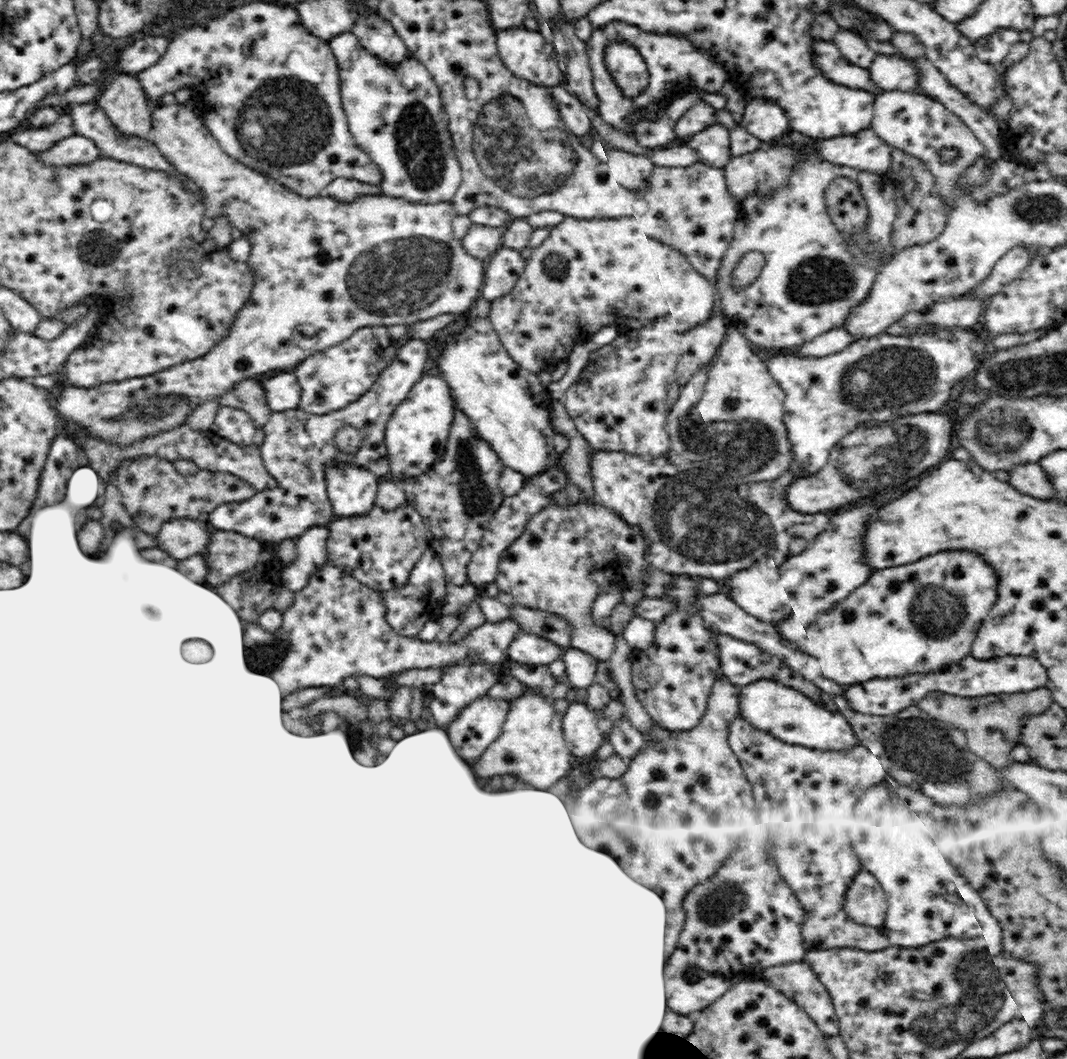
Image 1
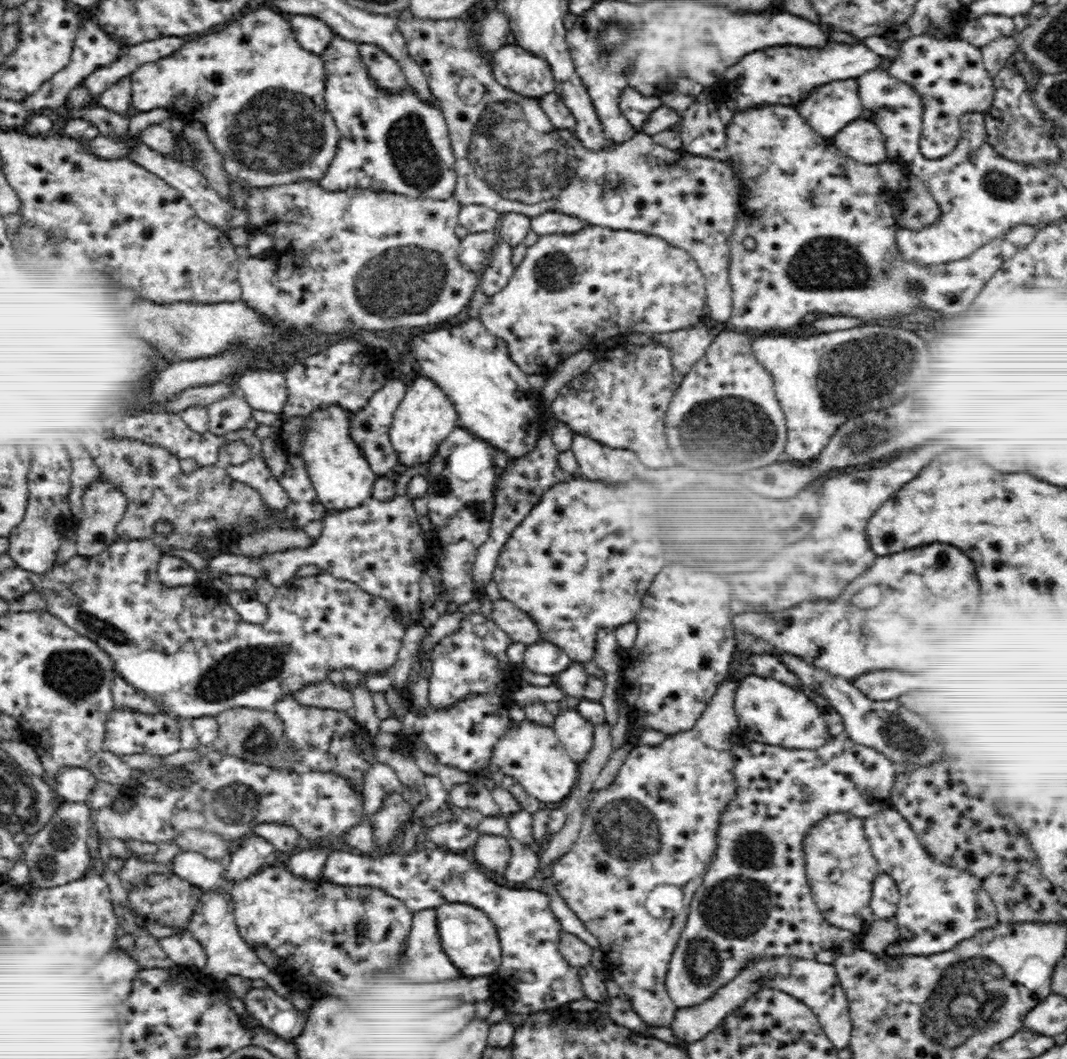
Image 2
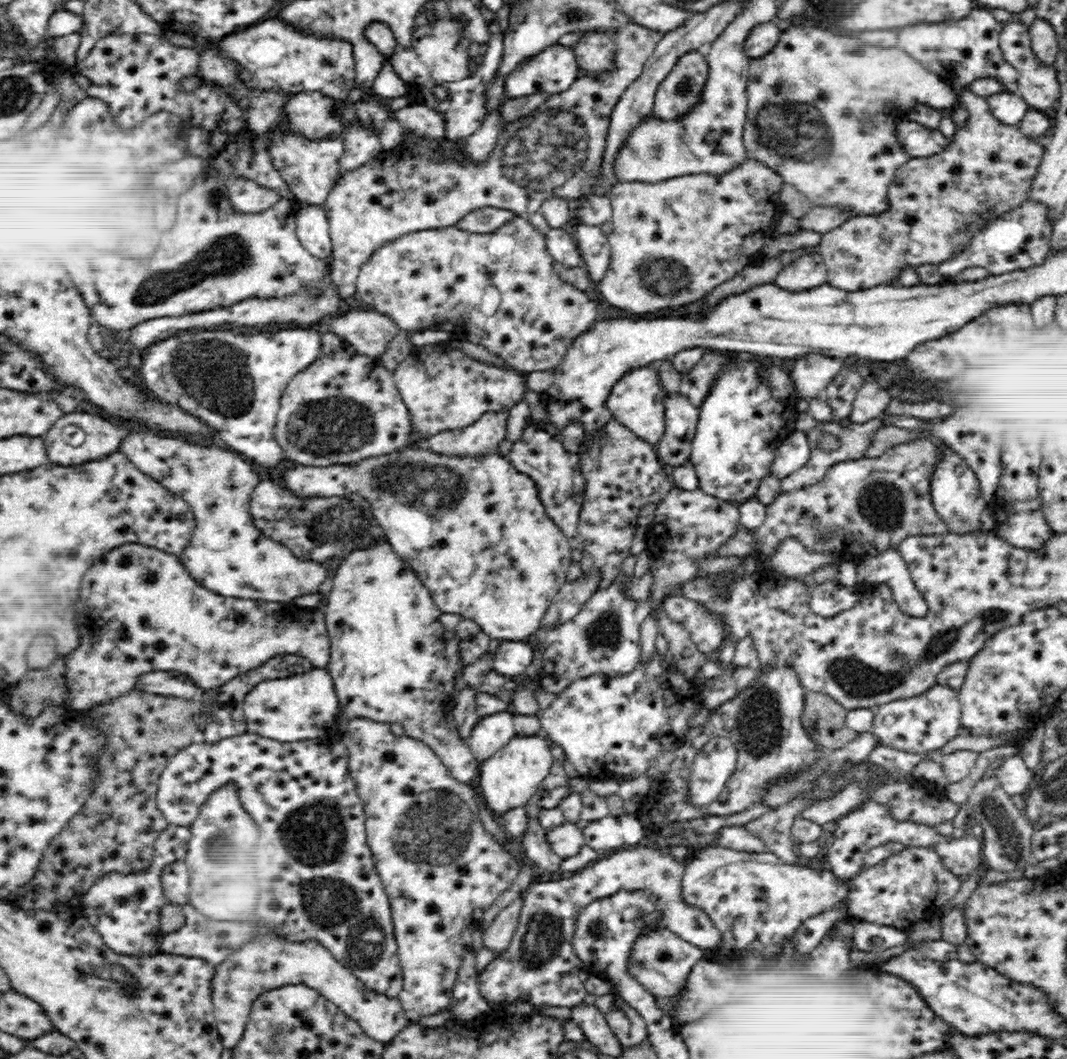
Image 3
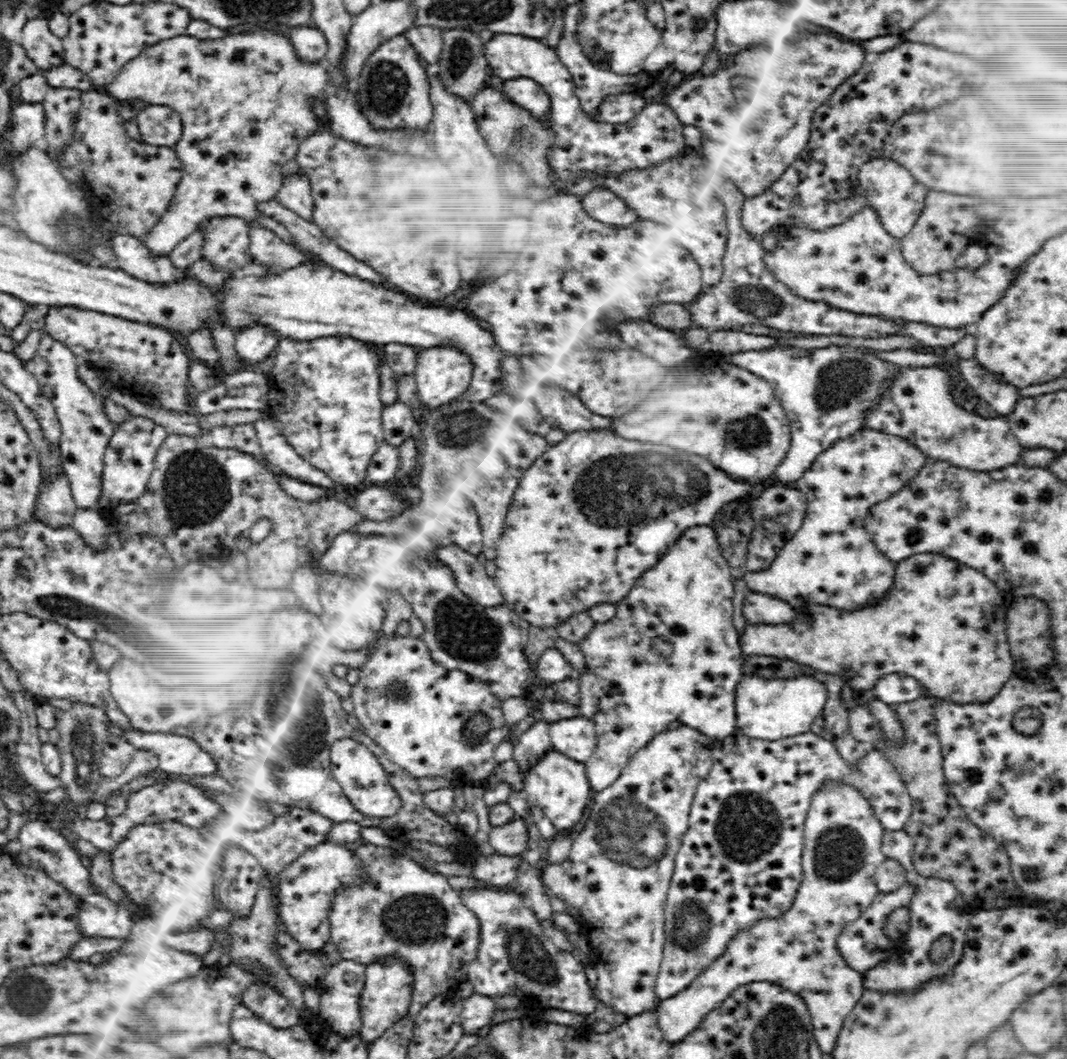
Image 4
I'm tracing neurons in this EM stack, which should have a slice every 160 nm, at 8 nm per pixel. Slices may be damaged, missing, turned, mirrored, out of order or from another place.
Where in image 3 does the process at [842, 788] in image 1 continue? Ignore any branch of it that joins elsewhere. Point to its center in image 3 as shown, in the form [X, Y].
[318, 882]

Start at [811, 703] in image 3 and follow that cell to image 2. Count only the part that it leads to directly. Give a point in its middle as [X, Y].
[256, 736]

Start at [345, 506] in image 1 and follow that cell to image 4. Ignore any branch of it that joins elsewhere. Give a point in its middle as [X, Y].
[325, 393]

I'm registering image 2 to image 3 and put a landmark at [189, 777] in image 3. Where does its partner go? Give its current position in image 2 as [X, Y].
[877, 777]

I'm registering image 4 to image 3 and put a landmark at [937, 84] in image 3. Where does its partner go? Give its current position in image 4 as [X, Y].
[134, 77]

